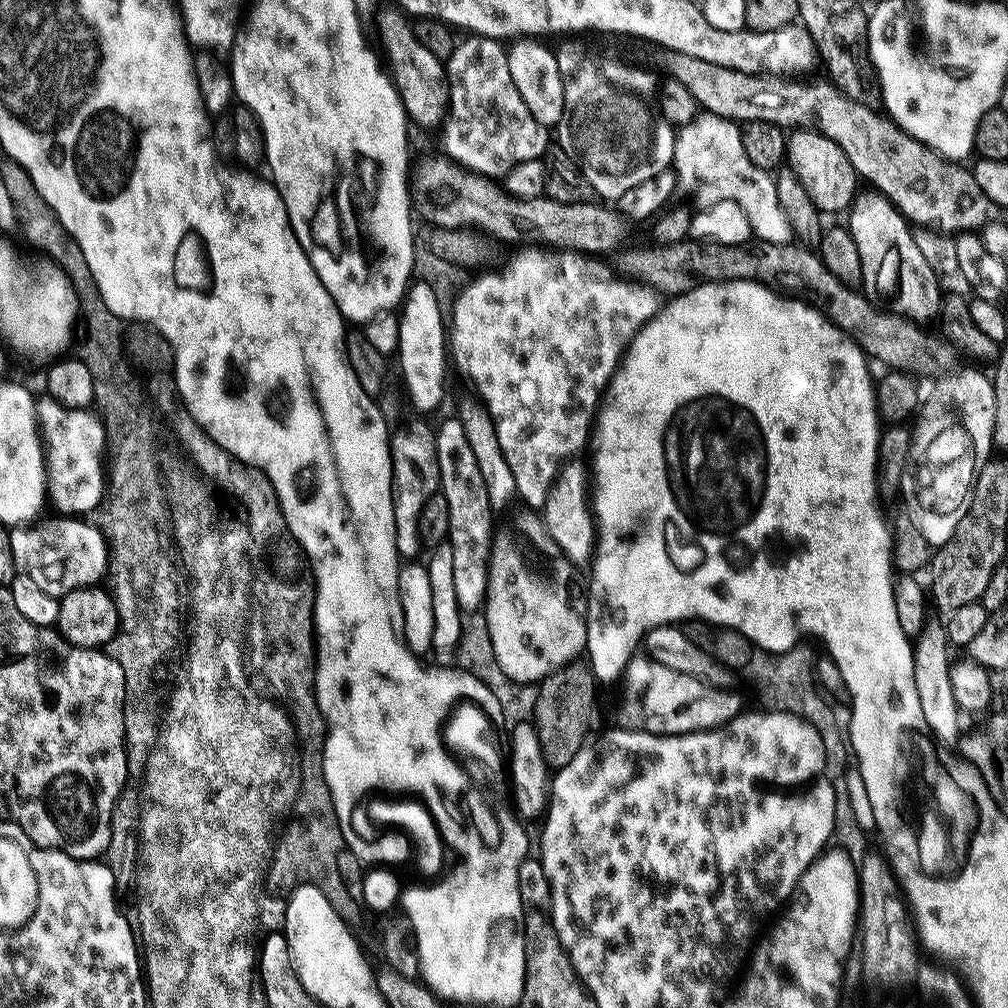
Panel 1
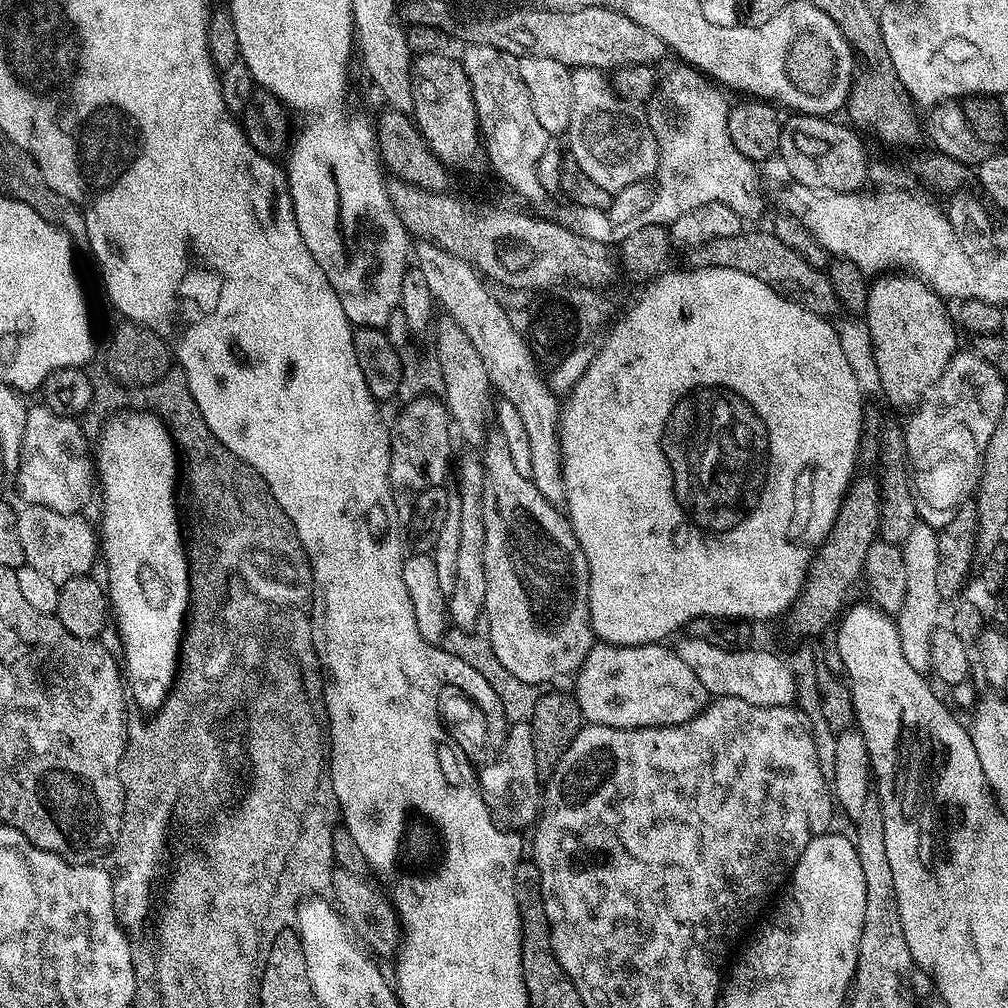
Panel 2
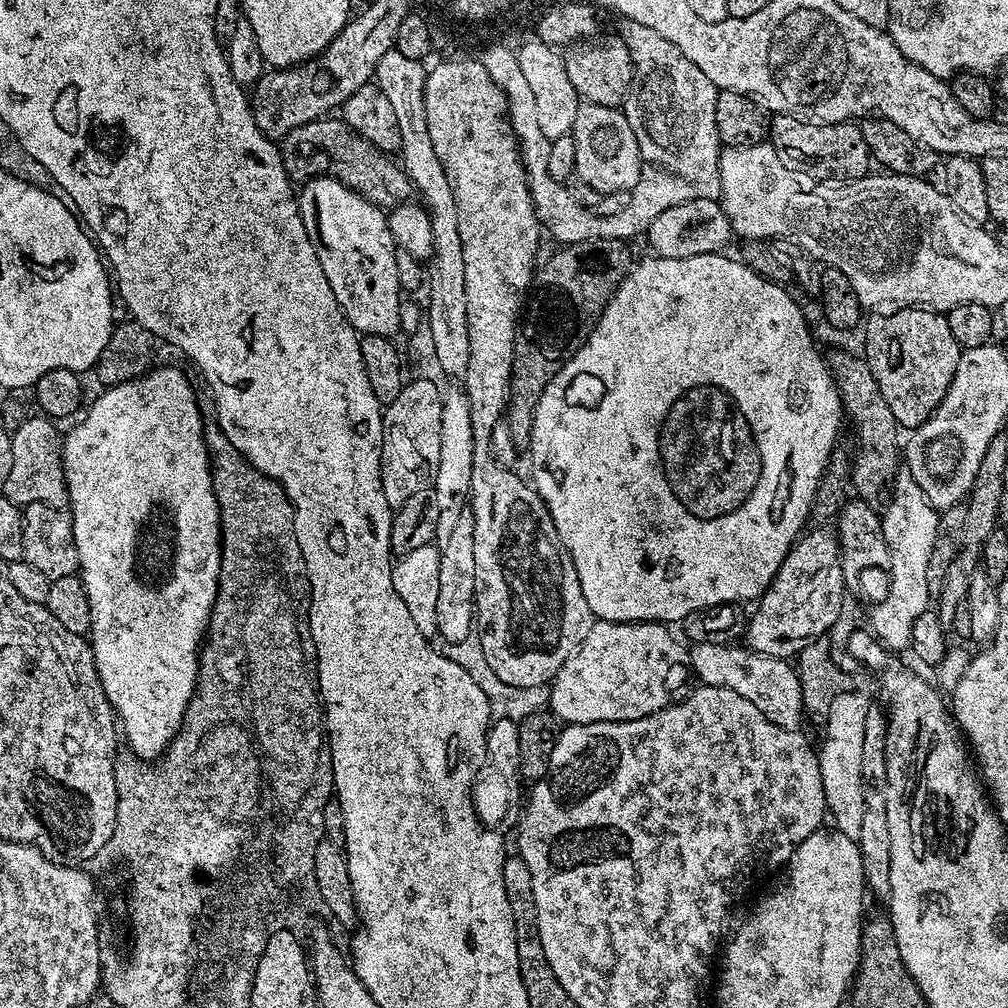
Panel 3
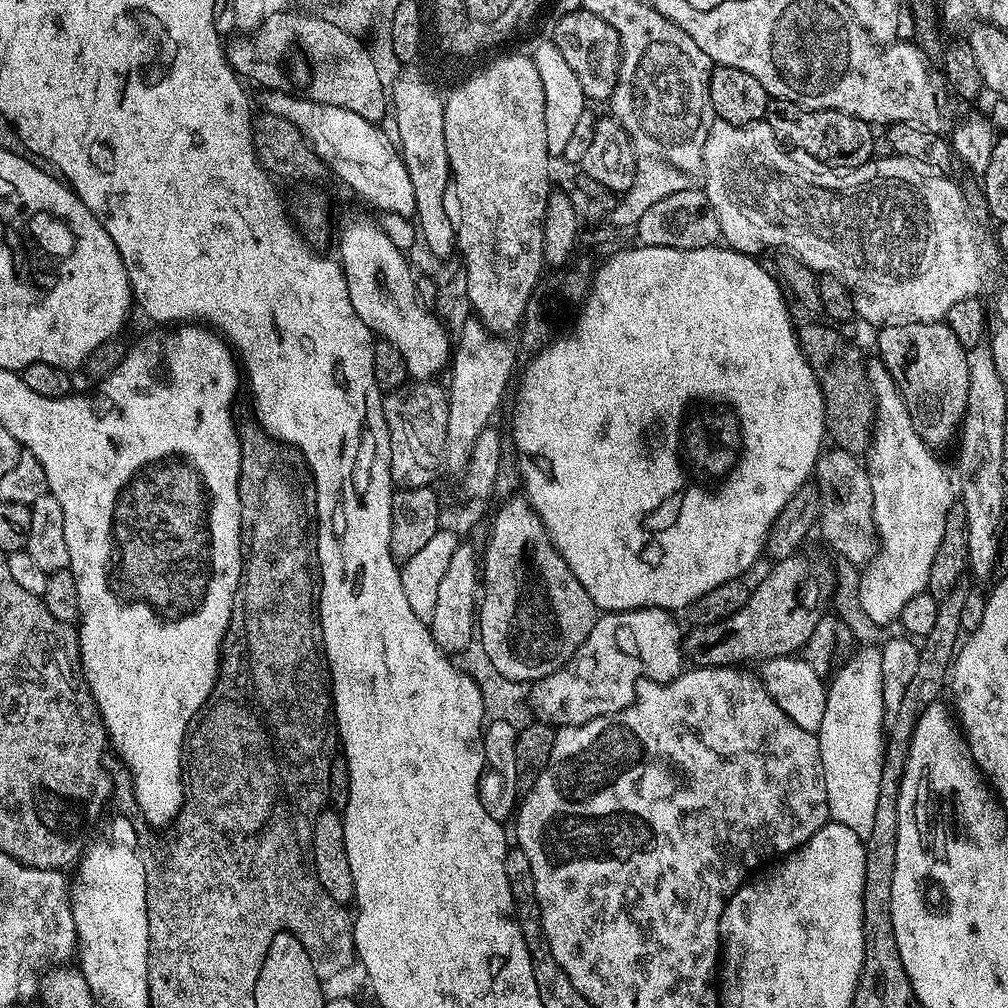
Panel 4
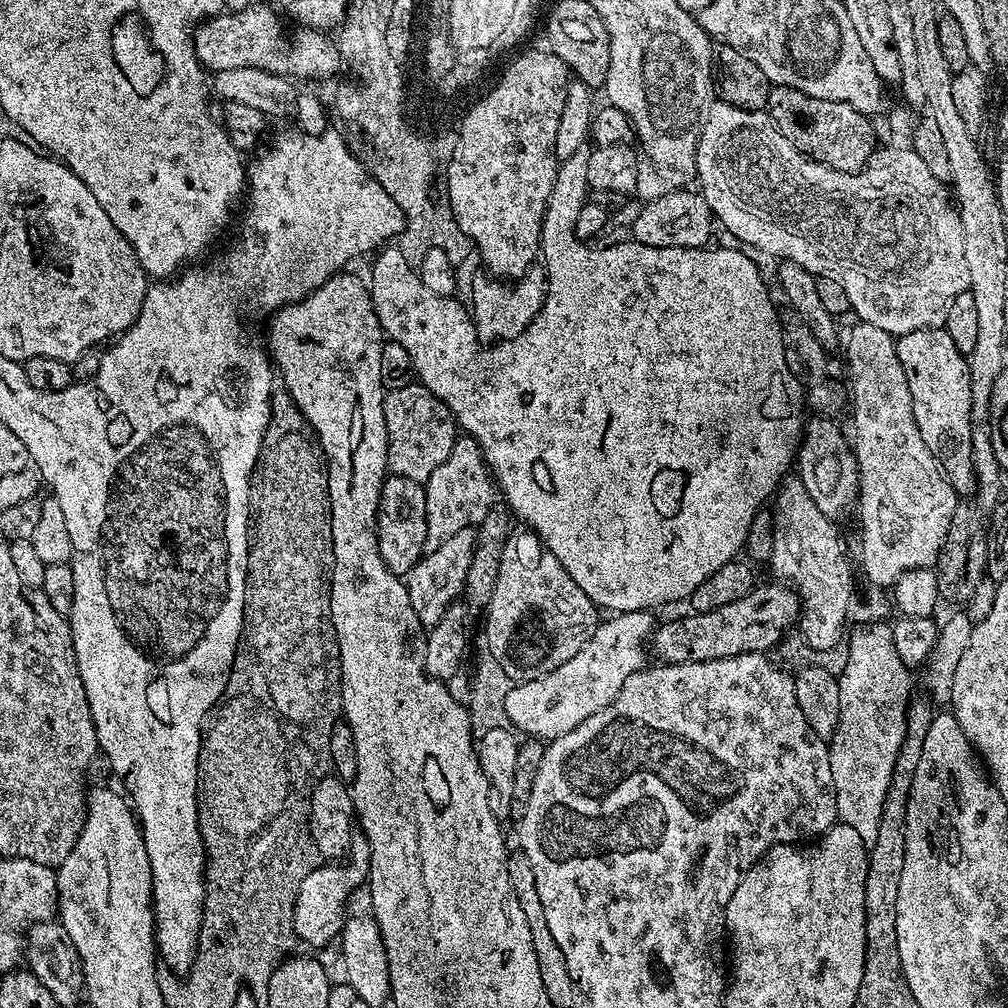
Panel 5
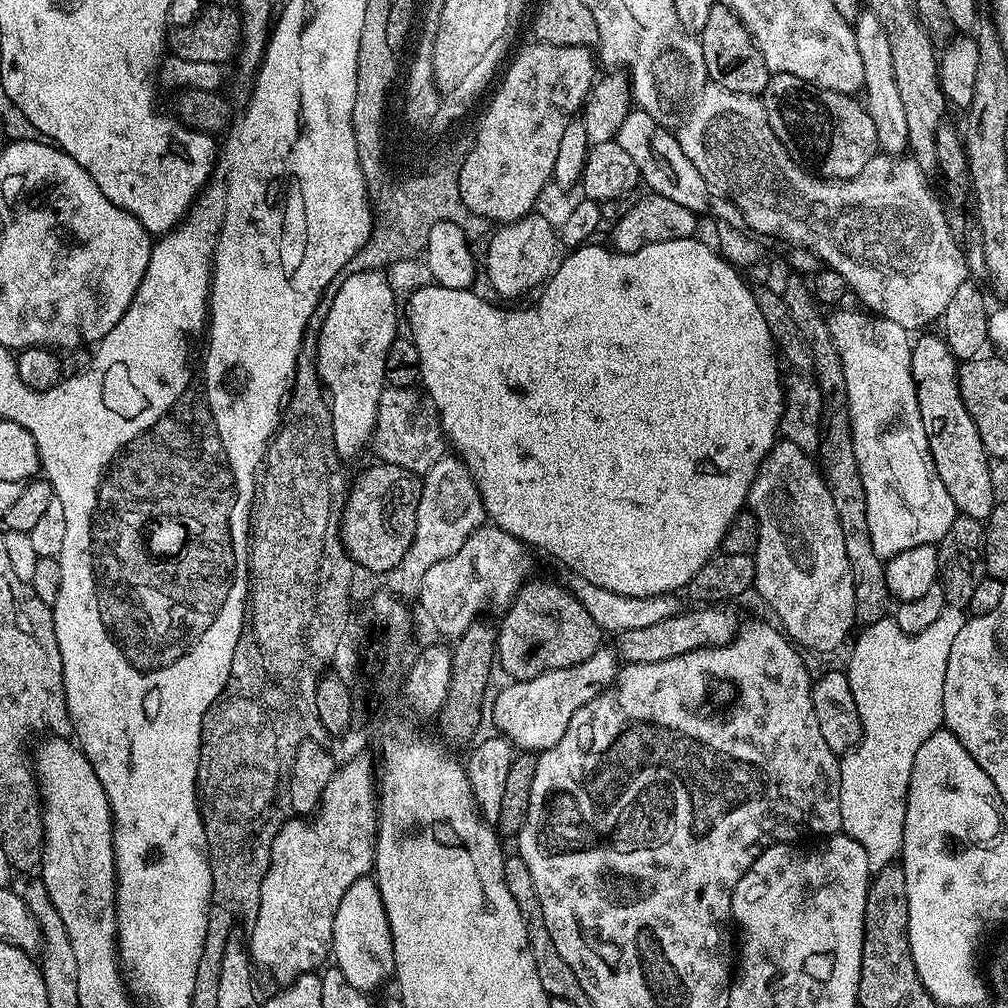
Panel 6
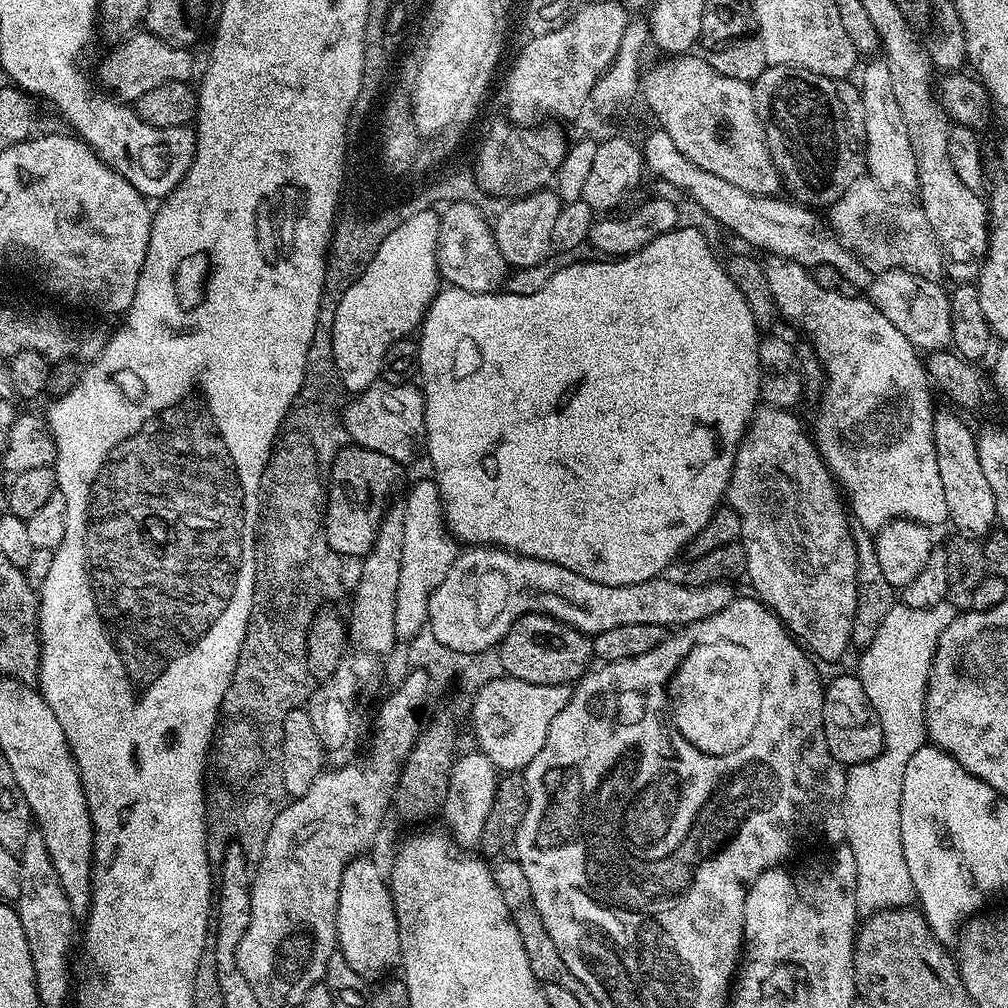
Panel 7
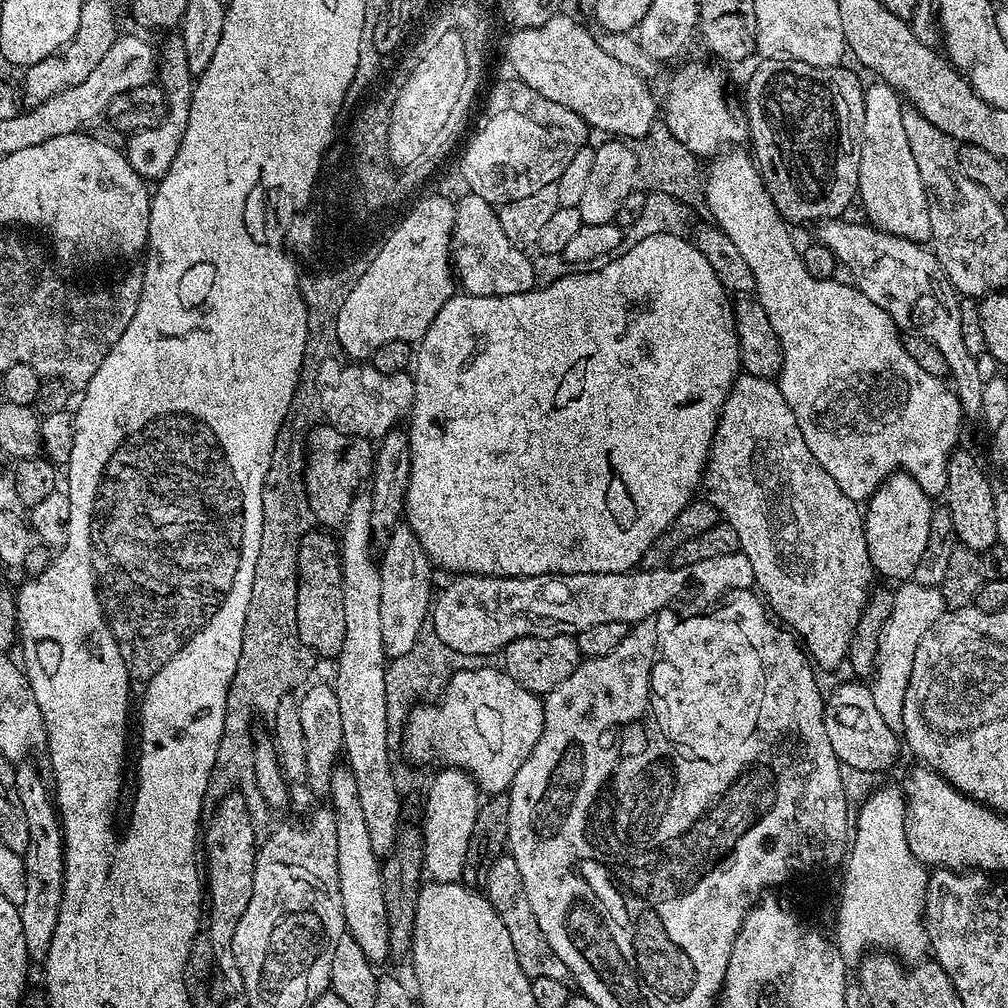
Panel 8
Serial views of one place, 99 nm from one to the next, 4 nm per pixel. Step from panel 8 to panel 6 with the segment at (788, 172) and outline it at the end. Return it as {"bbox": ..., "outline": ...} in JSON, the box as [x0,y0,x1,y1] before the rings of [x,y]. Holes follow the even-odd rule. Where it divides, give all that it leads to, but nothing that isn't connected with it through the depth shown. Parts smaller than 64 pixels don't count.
{"bbox":[762,72,877,179],"outline":[[[778,72],[769,75],[762,99],[766,118],[784,149],[793,160],[803,162],[823,179],[854,178],[877,155],[874,122],[870,122],[863,103],[851,95],[816,88],[802,78],[794,78],[794,74]]]}

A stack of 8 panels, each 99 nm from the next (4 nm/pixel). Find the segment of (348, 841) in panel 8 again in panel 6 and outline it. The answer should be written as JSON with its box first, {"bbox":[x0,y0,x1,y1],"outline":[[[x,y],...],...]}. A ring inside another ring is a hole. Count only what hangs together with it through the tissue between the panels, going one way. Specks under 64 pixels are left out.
{"bbox":[331,877,395,993],"outline":[[[360,877],[346,893],[334,918],[331,955],[335,964],[346,975],[350,983],[362,993],[371,993],[395,973],[393,935],[390,934],[389,919],[382,906],[381,892],[373,877]]]}

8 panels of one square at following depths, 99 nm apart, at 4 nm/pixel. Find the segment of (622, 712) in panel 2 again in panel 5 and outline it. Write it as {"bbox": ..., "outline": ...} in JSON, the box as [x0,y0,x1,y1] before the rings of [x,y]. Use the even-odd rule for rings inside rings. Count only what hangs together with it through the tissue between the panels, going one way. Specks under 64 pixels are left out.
{"bbox":[506,610,654,742],"outline":[[[648,610],[613,615],[608,618],[612,620],[605,619],[597,626],[590,642],[570,662],[562,662],[562,666],[537,680],[517,683],[506,694],[508,724],[521,733],[524,731],[525,737],[551,742],[562,734],[570,734],[574,726],[582,726],[598,710],[606,710],[618,698],[618,690],[622,690],[626,678],[645,667],[646,638],[654,631],[652,616]]]}

